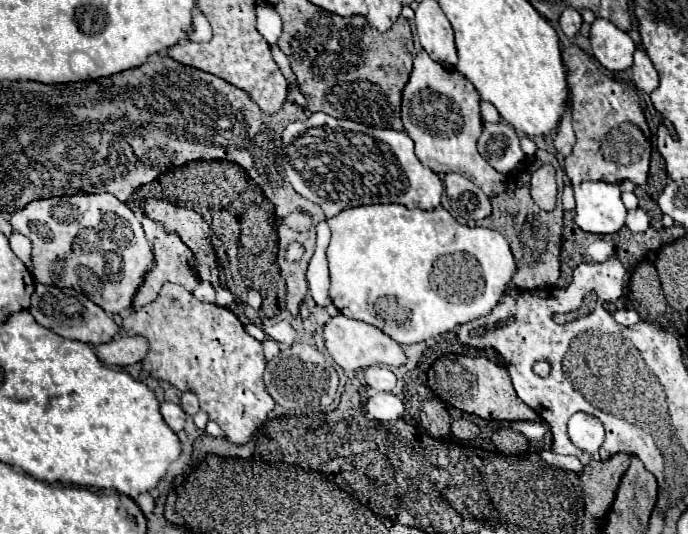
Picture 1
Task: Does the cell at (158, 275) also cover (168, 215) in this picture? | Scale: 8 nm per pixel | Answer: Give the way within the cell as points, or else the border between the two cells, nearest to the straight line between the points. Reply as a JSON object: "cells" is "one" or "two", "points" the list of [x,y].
{"cells":"two","points":[[142,214],[157,222],[157,225],[160,225],[160,228],[165,233],[174,233],[177,237],[180,237],[180,240],[192,251],[199,278]]}

